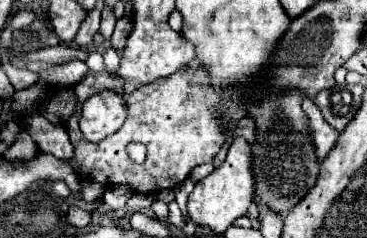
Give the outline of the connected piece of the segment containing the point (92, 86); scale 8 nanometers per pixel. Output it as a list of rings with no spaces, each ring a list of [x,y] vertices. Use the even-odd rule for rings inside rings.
[[[196,66],[178,70],[176,74],[168,78],[160,78],[148,86],[142,86],[136,92],[124,92],[122,82],[112,78],[108,72],[90,74],[86,76],[78,86],[78,100],[88,100],[96,92],[114,92],[122,94],[126,102],[126,120],[118,132],[104,138],[102,142],[88,142],[84,134],[78,128],[80,112],[66,122],[66,130],[70,134],[72,146],[74,146],[74,162],[72,168],[80,170],[80,178],[94,178],[102,186],[128,186],[134,192],[158,192],[166,188],[176,188],[182,184],[190,170],[198,164],[210,162],[218,150],[222,148],[222,142],[226,136],[220,130],[220,116],[222,112],[228,112],[234,122],[246,116],[246,108],[232,100],[222,100],[210,86],[206,86],[206,72]],[[130,142],[142,142],[148,148],[148,158],[144,164],[134,164],[128,154],[126,146]]]

